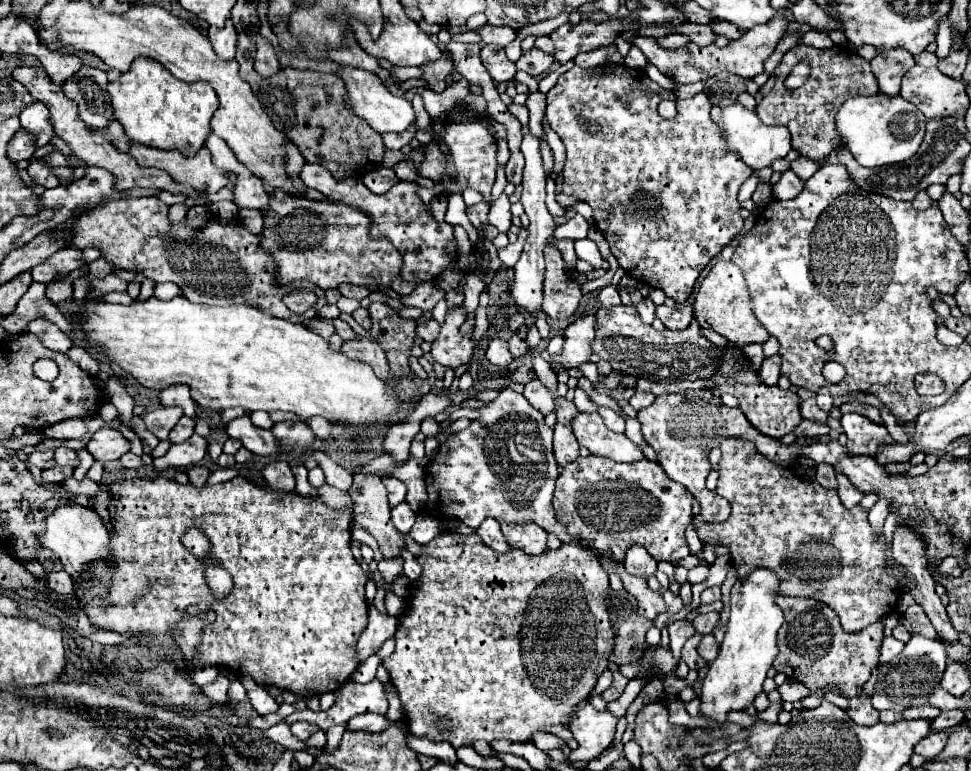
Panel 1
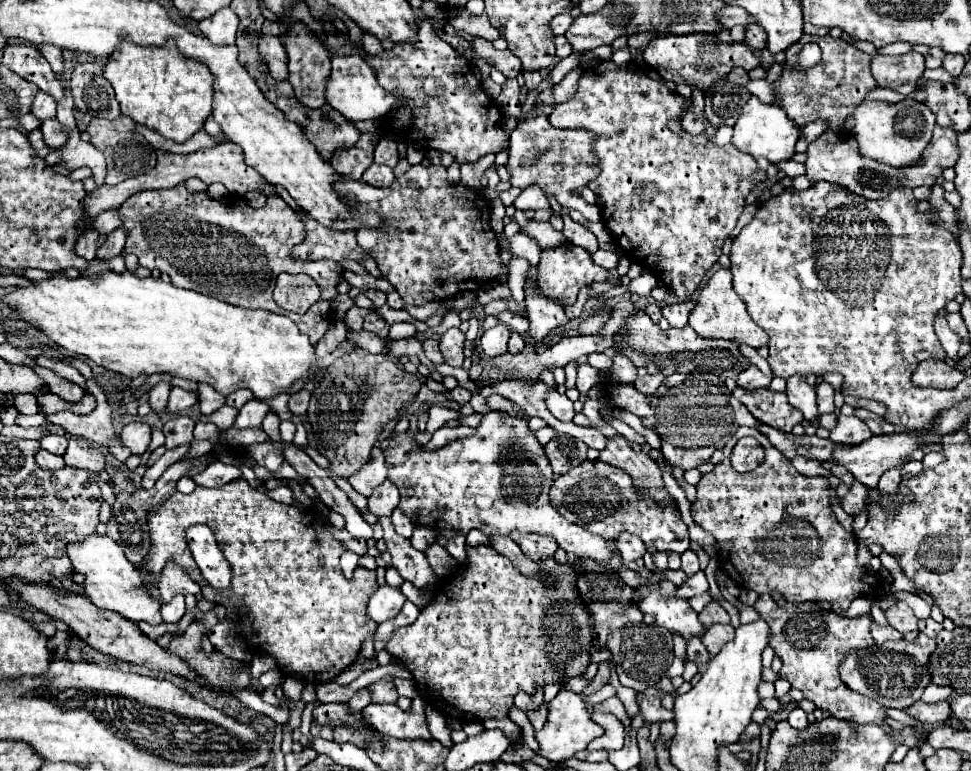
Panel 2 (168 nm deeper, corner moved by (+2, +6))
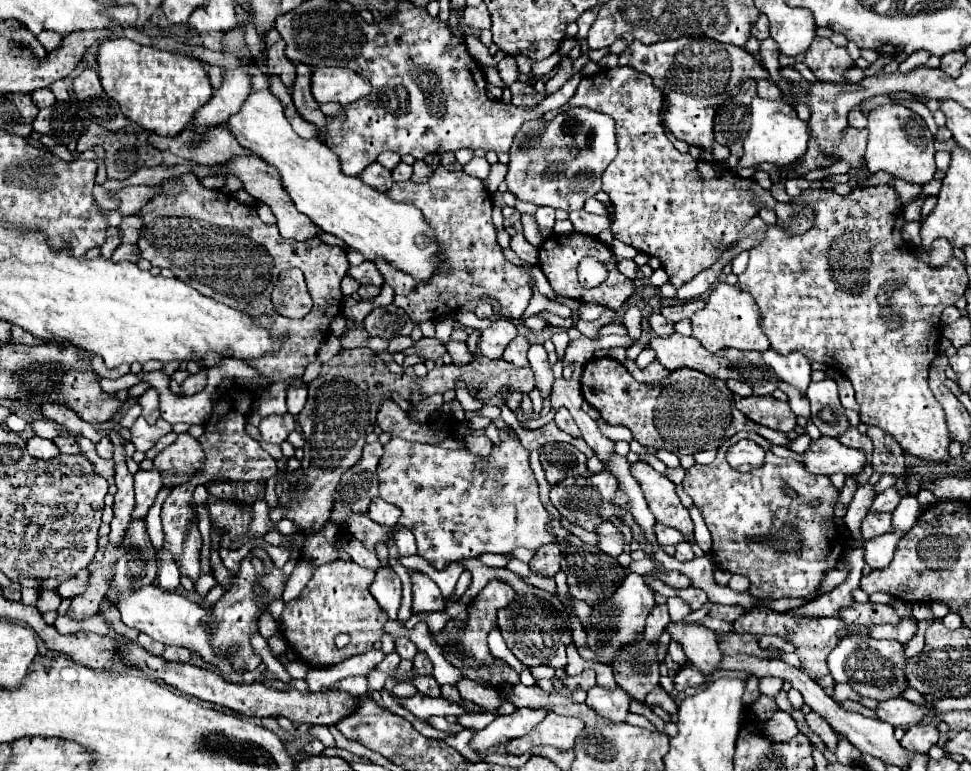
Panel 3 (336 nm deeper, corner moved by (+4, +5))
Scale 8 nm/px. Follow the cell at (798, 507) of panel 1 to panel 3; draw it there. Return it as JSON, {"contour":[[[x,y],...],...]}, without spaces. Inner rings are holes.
{"contour":[[[737,432],[733,438],[729,438],[721,444],[721,448],[717,450],[717,458],[711,464],[707,464],[707,466],[693,464],[685,472],[683,488],[691,496],[693,504],[701,510],[701,516],[711,532],[711,540],[713,540],[711,556],[719,568],[723,568],[731,574],[747,576],[751,580],[749,592],[755,598],[761,598],[761,600],[765,600],[765,598],[779,600],[779,598],[789,598],[789,596],[805,598],[809,594],[817,592],[821,578],[831,568],[837,566],[837,562],[841,560],[841,554],[843,554],[843,542],[837,540],[840,531],[834,524],[834,510],[835,504],[839,500],[839,490],[831,484],[829,476],[809,474],[793,458],[777,458],[769,450],[769,446],[771,446],[771,442],[755,432]],[[743,438],[757,442],[765,450],[763,466],[759,466],[751,472],[737,472],[725,460],[725,452]],[[783,486],[789,486],[791,490],[795,490],[795,496],[793,498],[787,496],[783,492]],[[813,500],[819,500],[819,504],[813,506]]]}

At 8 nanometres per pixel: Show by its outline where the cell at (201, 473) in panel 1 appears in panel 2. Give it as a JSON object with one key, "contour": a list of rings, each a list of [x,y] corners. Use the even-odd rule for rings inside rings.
{"contour":[[[215,459],[201,473],[193,475],[193,481],[195,485],[203,485],[203,487],[223,487],[225,483],[239,479],[239,477],[241,477],[241,471],[237,467],[225,465]]]}

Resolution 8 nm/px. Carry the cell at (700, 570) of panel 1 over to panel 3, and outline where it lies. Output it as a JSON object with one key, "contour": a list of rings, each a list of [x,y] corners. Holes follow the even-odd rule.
{"contour":[[[679,542],[679,544],[675,546],[675,558],[677,558],[679,562],[689,562],[689,560],[693,560],[695,554],[693,554],[693,550],[691,550],[691,544],[689,544],[689,542]]]}

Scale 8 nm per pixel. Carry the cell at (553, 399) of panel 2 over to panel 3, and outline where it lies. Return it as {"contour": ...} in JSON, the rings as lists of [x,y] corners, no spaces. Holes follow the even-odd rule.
{"contour":[[[561,408],[561,410],[555,412],[555,424],[557,424],[563,432],[571,434],[573,438],[581,438],[581,432],[579,432],[579,428],[577,428],[577,424],[575,424],[575,420],[571,418],[571,412],[569,412],[567,408]]]}

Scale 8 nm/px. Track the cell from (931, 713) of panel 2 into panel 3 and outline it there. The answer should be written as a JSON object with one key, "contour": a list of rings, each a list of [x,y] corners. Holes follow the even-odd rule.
{"contour":[[[889,698],[889,700],[877,704],[875,714],[881,720],[885,720],[885,722],[889,722],[893,726],[909,728],[913,724],[919,724],[929,710],[931,710],[929,704],[927,706],[915,706],[915,704],[911,704],[911,702],[903,700],[903,698]]]}

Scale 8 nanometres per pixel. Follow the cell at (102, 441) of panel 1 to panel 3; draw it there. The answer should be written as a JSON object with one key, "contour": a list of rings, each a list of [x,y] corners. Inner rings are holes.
{"contour":[[[139,416],[137,422],[135,422],[135,426],[131,428],[133,444],[135,444],[135,448],[137,448],[139,452],[147,452],[149,448],[155,446],[155,442],[157,442],[161,436],[165,436],[165,434],[169,434],[169,432],[171,432],[171,424],[165,422],[163,418],[159,418],[157,424],[151,426],[151,424],[145,422],[143,416]]]}

